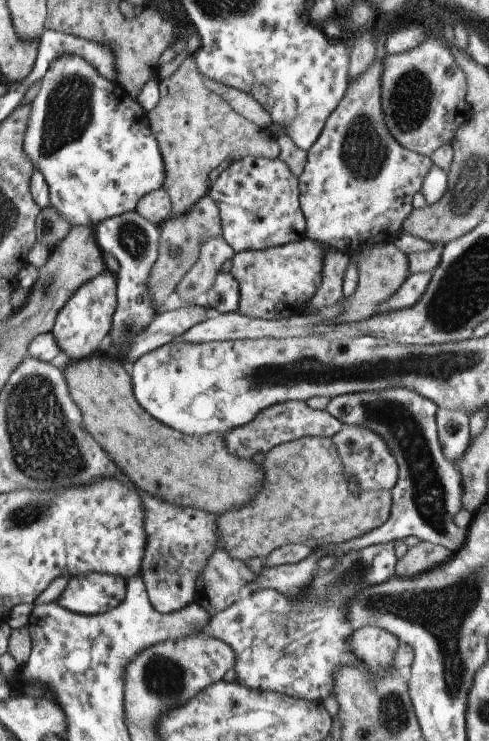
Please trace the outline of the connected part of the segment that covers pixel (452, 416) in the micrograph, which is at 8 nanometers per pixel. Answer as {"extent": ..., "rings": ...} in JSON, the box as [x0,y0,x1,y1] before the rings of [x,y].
{"extent":[437,407,471,467],"rings":[[[444,407],[437,410],[437,435],[443,455],[456,467],[471,442],[469,418],[464,411]]]}

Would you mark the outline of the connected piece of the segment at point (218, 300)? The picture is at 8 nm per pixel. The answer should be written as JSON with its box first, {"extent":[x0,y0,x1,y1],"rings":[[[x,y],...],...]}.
{"extent":[204,271,240,314],"rings":[[[220,271],[204,301],[217,314],[237,312],[240,295],[236,277],[230,271]]]}

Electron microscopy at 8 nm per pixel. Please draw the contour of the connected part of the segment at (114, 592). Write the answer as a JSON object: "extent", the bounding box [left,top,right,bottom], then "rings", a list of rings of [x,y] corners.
{"extent":[55,573,126,615],"rings":[[[80,573],[71,577],[55,601],[81,615],[97,615],[116,608],[125,597],[126,579],[106,573]]]}

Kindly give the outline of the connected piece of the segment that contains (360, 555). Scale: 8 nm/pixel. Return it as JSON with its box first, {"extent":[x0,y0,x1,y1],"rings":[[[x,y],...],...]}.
{"extent":[202,543,397,702],"rings":[[[394,543],[367,546],[357,553],[341,557],[340,565],[318,575],[305,594],[296,601],[288,601],[278,589],[260,589],[241,594],[240,598],[226,610],[213,616],[213,620],[203,631],[202,636],[220,639],[230,645],[237,656],[235,670],[241,685],[263,691],[276,691],[278,694],[295,695],[298,699],[322,702],[332,695],[333,674],[340,665],[361,668],[359,660],[351,653],[347,642],[355,631],[345,617],[345,602],[363,588],[386,582],[396,576],[397,563]]]}

